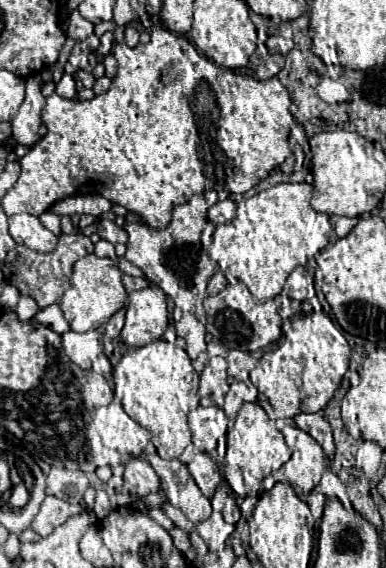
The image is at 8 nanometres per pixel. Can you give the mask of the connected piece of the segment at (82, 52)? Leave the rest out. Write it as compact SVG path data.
M78 41L72 49L71 56L67 60L67 72L75 74L77 70L86 68L89 64L90 50L80 41Z

